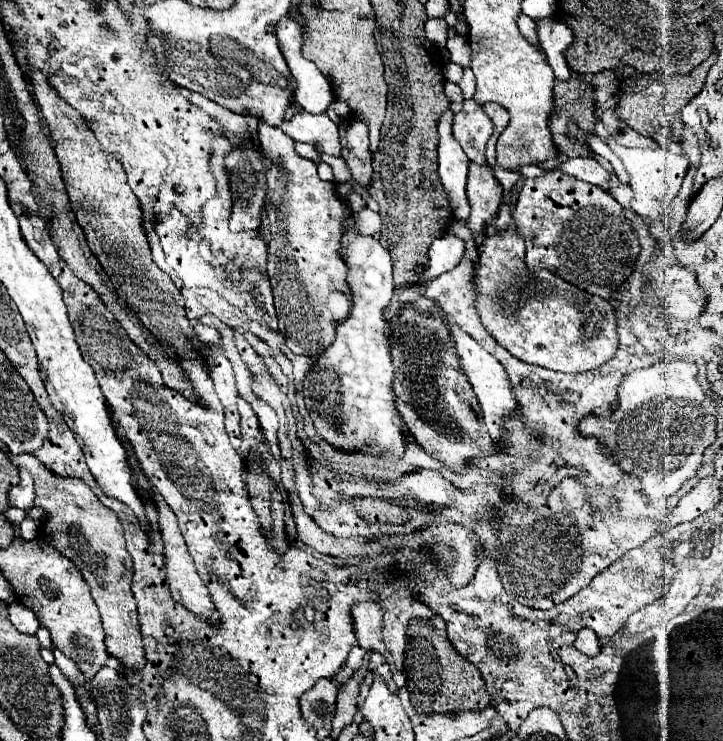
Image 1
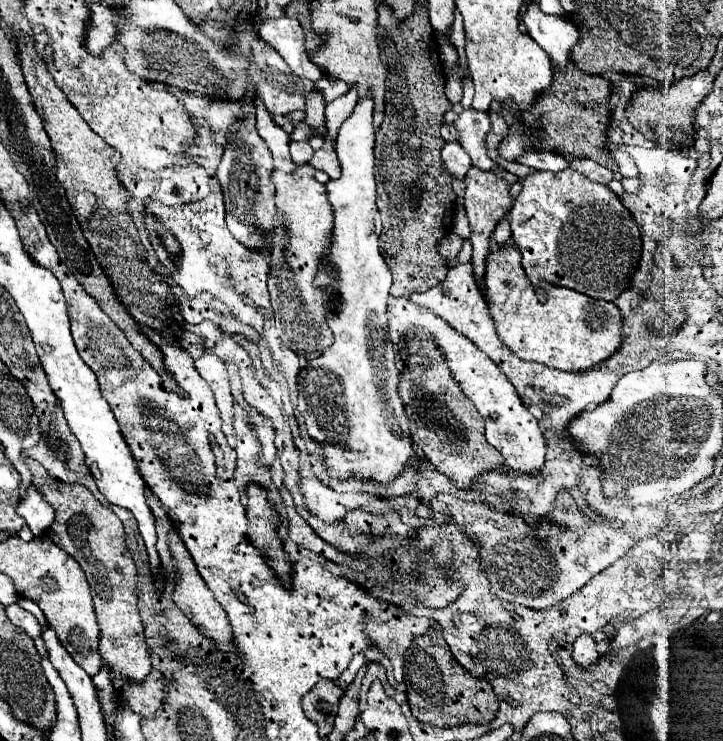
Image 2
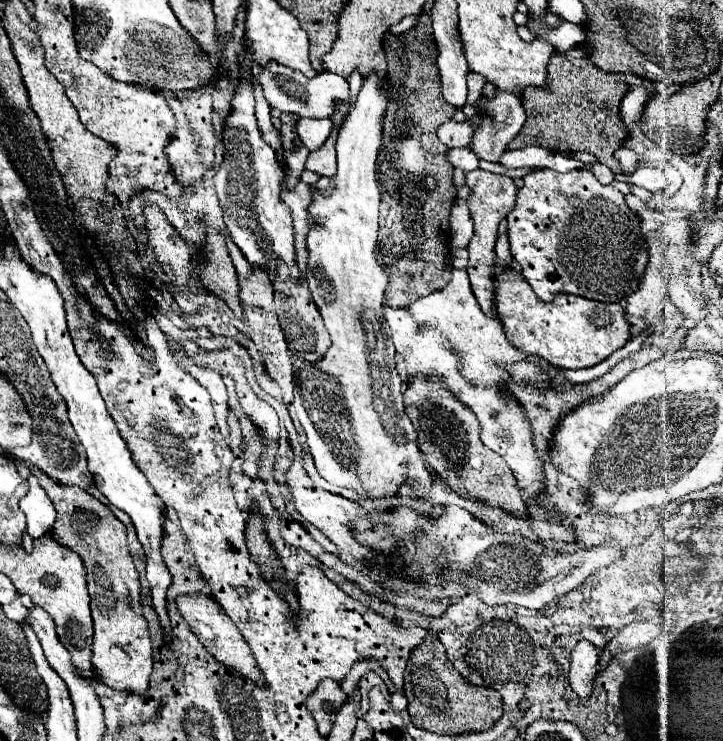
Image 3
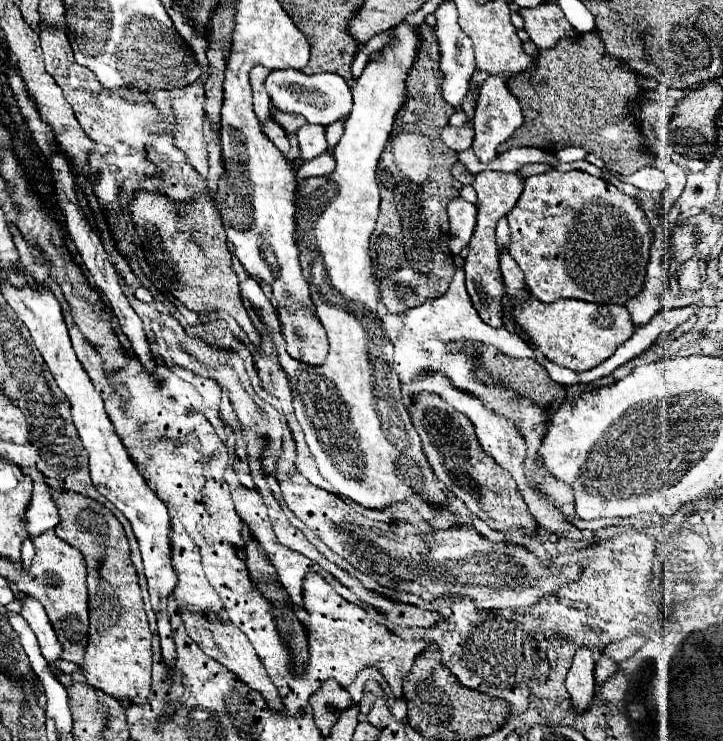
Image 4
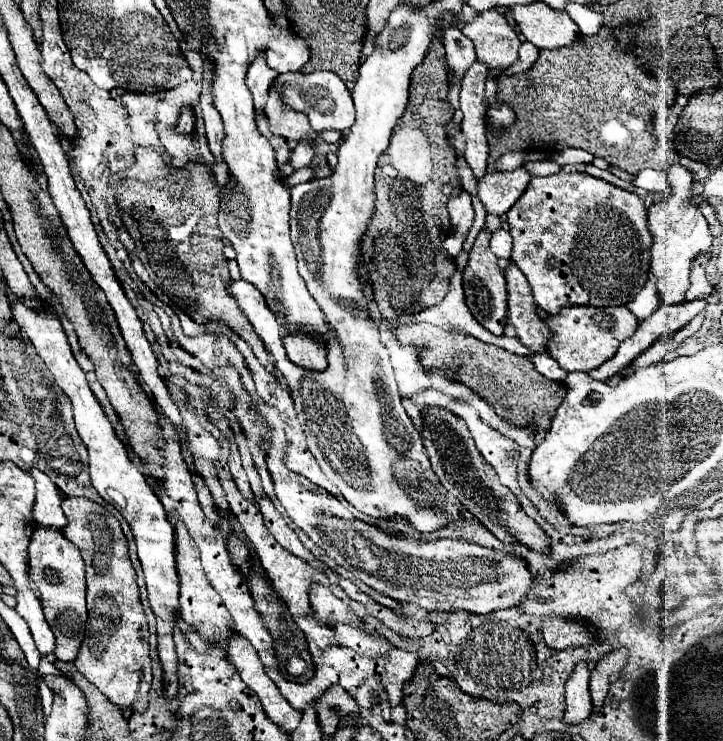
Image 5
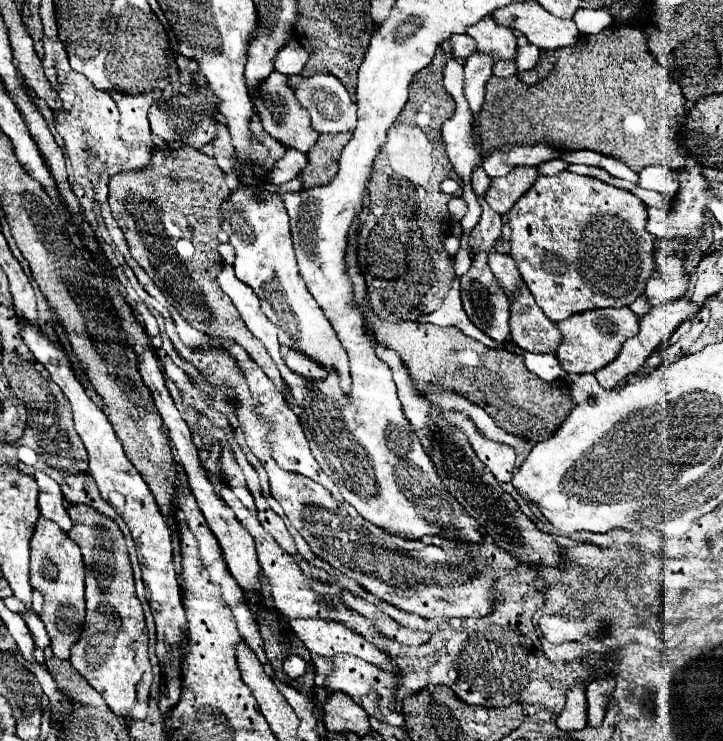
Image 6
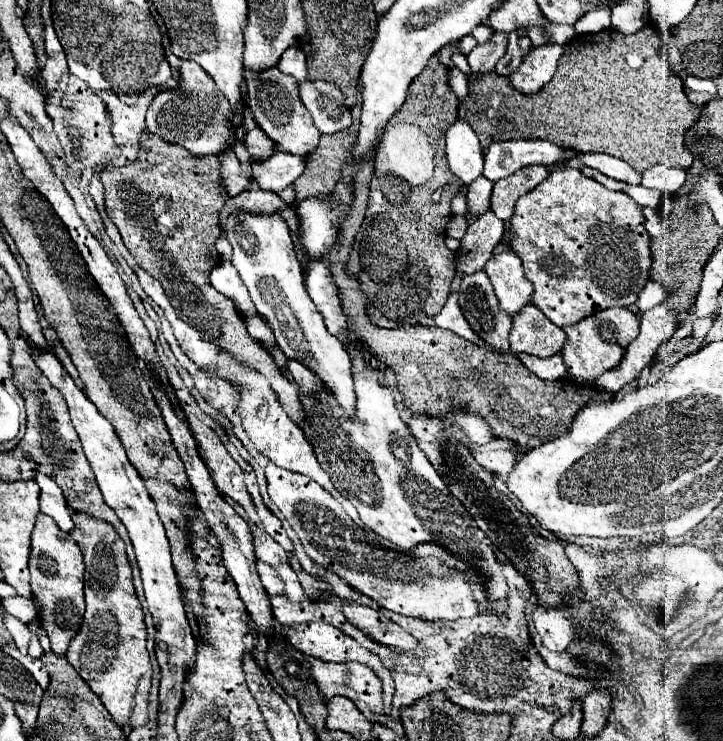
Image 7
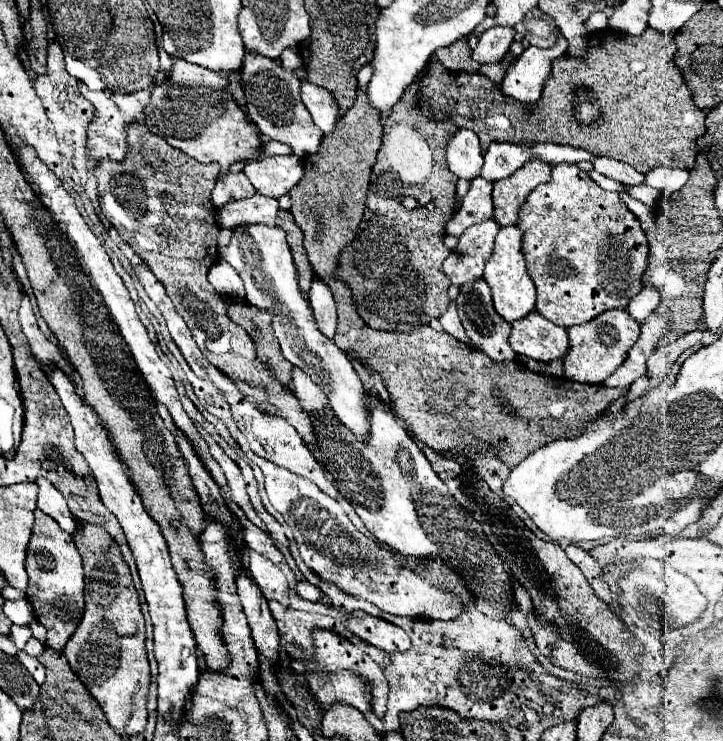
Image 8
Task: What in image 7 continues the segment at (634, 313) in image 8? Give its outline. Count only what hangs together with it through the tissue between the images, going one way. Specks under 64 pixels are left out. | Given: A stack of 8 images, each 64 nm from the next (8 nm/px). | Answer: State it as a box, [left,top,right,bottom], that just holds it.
[636,280,666,312]

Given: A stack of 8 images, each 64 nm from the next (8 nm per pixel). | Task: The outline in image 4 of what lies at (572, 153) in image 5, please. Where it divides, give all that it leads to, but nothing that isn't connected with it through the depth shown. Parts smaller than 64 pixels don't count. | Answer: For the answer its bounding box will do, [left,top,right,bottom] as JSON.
[556,148,586,162]

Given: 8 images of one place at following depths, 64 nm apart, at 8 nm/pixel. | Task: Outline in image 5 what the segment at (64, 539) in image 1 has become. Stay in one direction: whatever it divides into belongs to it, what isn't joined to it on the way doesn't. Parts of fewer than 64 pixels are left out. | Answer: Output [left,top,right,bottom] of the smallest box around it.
[62,496,152,710]

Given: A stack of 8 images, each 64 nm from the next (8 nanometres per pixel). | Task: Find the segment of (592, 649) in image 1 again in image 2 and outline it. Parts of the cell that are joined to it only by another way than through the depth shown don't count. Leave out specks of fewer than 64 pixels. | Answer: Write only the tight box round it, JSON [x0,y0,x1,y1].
[574,636,598,666]

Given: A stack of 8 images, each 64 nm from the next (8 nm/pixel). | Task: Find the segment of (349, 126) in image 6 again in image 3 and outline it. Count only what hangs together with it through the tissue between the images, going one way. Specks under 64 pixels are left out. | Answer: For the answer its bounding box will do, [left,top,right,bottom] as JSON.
[260,60,348,118]

